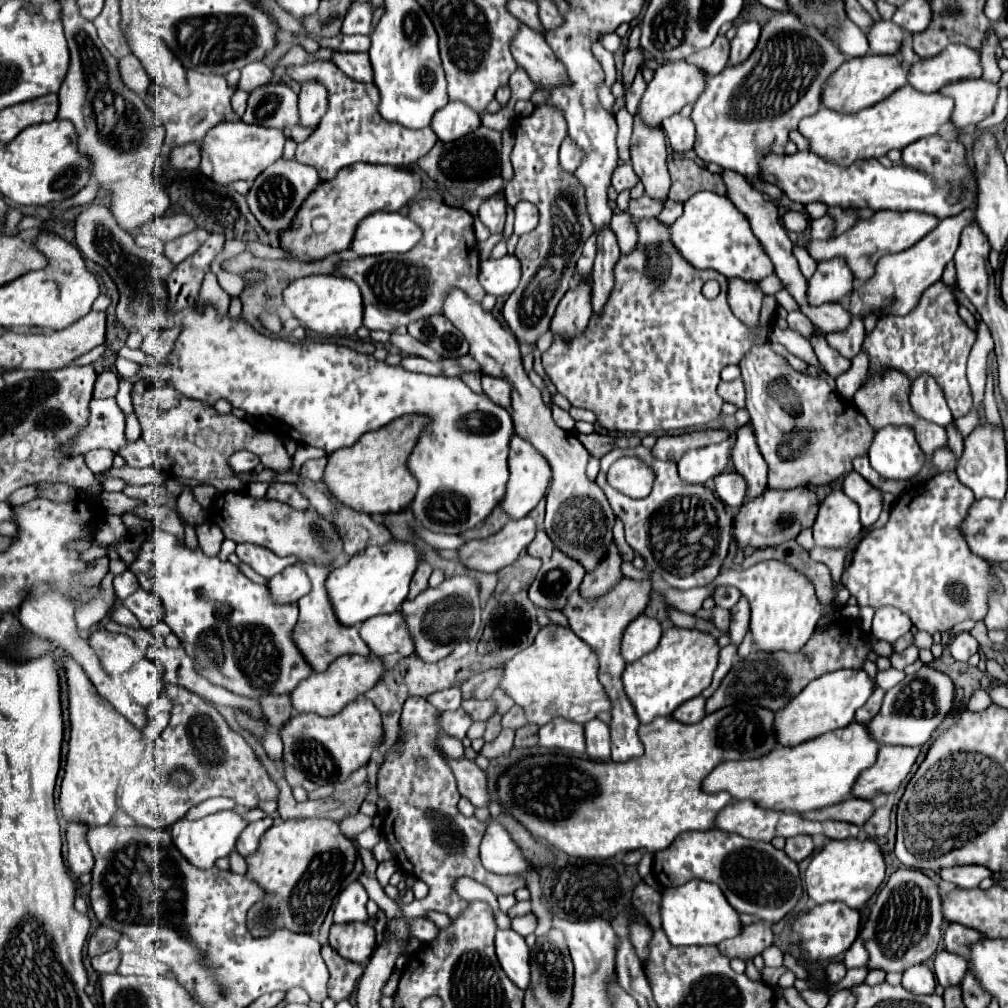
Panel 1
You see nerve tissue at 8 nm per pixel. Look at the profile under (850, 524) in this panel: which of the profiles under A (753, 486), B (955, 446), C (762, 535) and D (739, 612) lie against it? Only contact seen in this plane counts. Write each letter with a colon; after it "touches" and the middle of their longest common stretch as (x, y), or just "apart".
A: apart
B: apart
C: touches (816, 515)
D: apart

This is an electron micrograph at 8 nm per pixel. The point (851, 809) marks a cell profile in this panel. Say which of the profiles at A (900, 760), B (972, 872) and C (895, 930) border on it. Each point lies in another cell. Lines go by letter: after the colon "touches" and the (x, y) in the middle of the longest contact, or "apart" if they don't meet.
A: touches (861, 797)
B: apart
C: apart

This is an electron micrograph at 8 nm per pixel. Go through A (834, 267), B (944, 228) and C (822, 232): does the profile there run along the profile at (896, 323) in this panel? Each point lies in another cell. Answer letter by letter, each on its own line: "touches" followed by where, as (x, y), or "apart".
A: apart
B: touches (915, 305)
C: apart

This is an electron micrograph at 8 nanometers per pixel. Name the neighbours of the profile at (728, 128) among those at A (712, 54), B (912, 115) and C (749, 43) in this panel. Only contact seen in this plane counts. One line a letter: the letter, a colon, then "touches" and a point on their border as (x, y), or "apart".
A: touches (717, 73)
B: touches (806, 116)
C: touches (750, 52)

